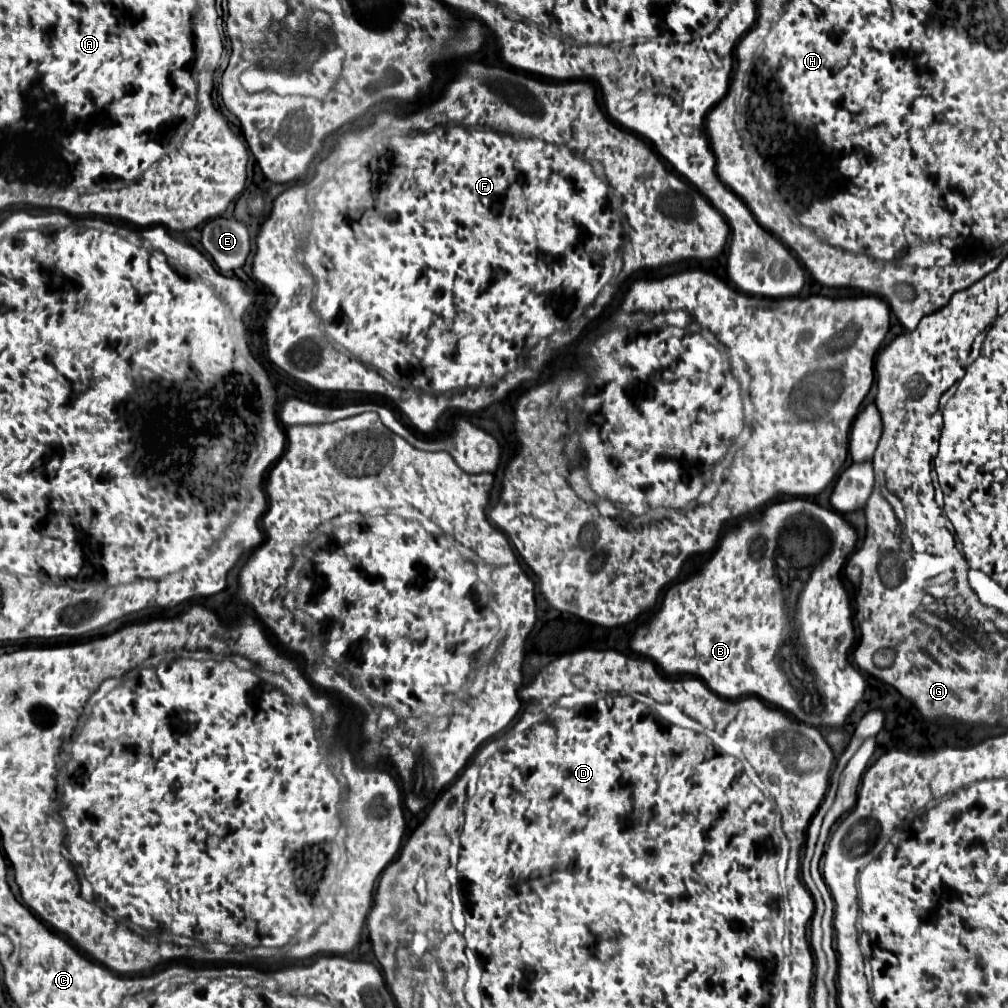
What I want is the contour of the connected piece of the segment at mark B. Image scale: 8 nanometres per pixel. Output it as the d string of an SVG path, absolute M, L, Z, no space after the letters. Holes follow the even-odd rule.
M806 498L774 502L758 518L744 520L740 526L730 528L708 560L686 580L666 590L660 608L636 628L630 648L658 664L666 676L688 674L700 678L722 698L736 700L742 696L758 696L808 726L842 728L866 692L864 676L850 662L856 632L850 594L842 580L842 566L854 552L856 542L858 530L836 510L828 510ZM802 648L808 648L810 670L806 668L806 652ZM794 672L814 674L814 692L804 692L804 702L800 702L798 690L792 686ZM830 676L836 676L834 692L830 690Z

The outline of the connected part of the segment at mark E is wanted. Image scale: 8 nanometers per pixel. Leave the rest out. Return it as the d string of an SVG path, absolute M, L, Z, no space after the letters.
M214 218L202 228L202 248L214 265L220 268L220 272L232 272L236 268L242 268L250 254L250 234L246 226L236 218Z

